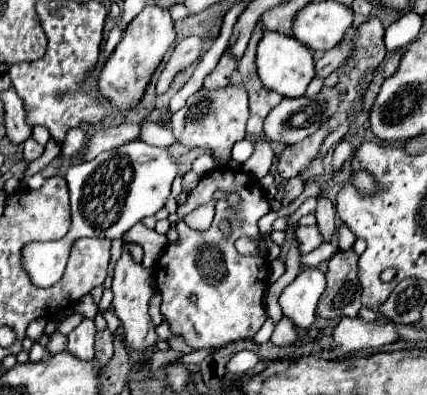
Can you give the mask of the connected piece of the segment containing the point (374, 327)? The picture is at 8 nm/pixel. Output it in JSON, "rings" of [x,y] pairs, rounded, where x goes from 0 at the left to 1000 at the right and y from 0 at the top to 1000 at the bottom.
{"rings":[[[803,803],[780,838],[775,889],[813,899],[841,884],[888,884],[930,858],[920,818],[855,818],[841,803]]]}

